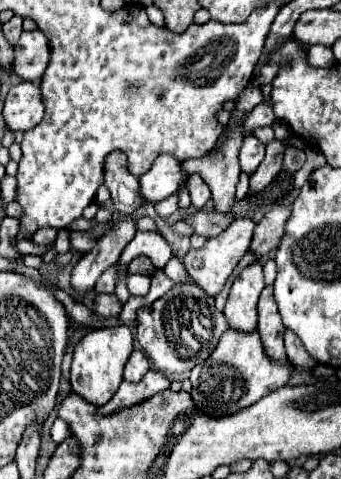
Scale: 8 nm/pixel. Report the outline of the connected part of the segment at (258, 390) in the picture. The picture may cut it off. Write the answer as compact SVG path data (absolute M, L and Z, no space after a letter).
M227 330L221 336L213 354L207 358L207 362L191 370L191 376L189 376L193 384L191 400L195 402L197 410L203 408L203 414L211 414L219 418L219 416L235 414L255 404L259 398L285 386L289 376L291 376L291 368L279 366L267 358L257 332L245 334L237 330Z

